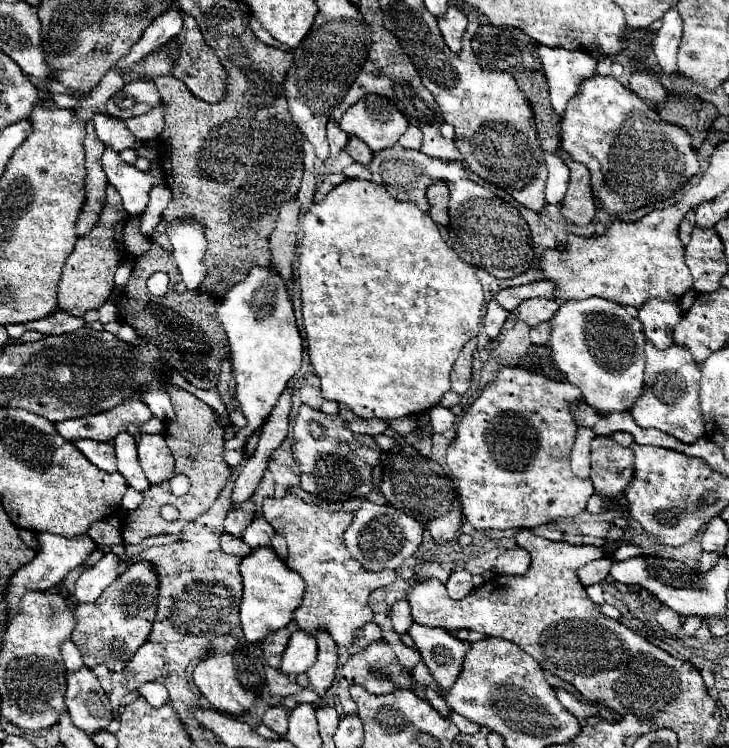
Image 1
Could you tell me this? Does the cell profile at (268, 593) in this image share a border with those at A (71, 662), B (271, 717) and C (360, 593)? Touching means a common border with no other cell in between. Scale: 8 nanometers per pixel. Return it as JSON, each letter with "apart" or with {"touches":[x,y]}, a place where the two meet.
{"A":"apart","B":"apart","C":{"touches":[304,586]}}

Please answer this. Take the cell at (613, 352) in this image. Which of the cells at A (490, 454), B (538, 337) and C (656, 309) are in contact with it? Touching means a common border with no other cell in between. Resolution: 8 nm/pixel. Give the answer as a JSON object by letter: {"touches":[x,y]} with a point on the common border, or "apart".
{"A":{"touches":[576,387]},"B":{"touches":[550,332]},"C":{"touches":[643,328]}}

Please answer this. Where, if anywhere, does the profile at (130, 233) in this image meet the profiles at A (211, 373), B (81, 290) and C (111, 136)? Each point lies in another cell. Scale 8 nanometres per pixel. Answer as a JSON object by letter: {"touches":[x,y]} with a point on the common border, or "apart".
{"A":{"touches":[143,253]},"B":{"touches":[122,238]},"C":"apart"}

